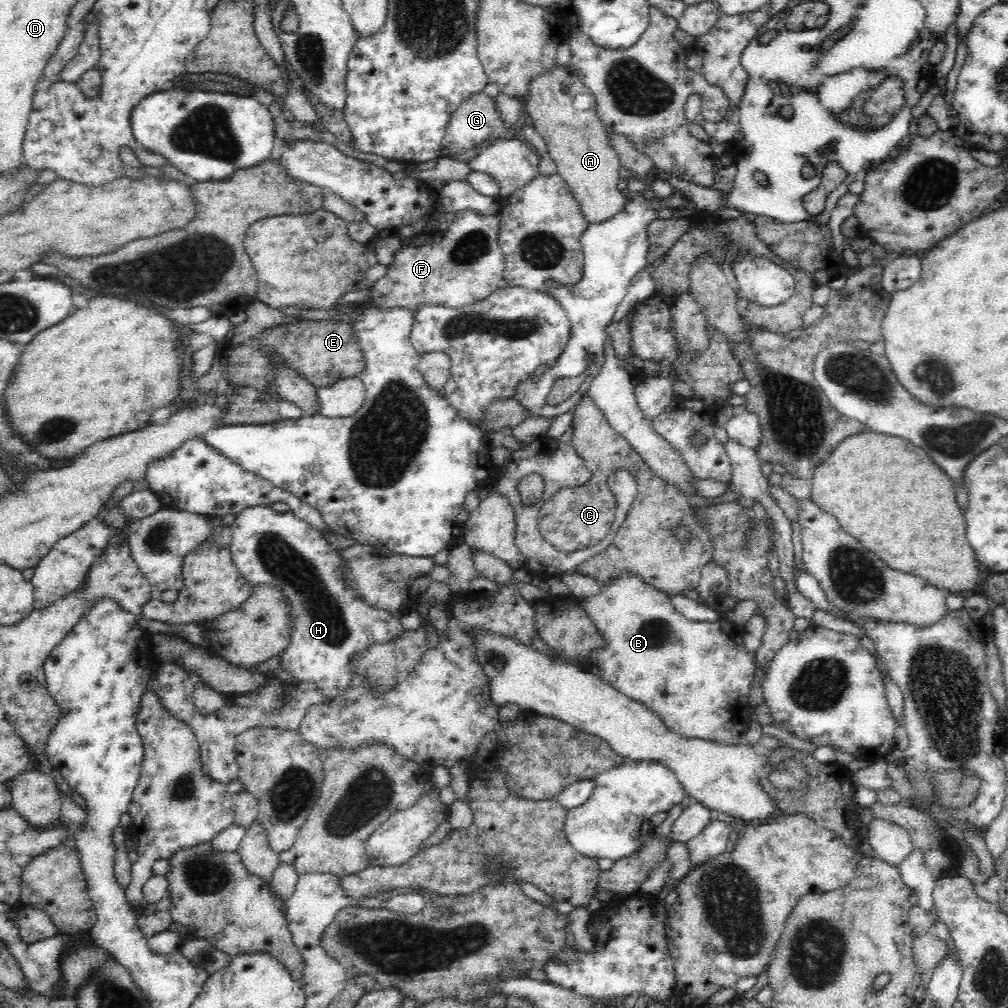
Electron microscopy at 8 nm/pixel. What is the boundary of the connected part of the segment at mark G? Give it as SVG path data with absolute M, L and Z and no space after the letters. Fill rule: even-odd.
M484 91L473 94L470 98L457 106L457 109L450 115L447 131L442 139L441 150L446 156L457 158L462 152L475 149L486 141L494 142L498 139L512 139L520 137L520 131L516 126L506 128L501 114L498 112L494 97L490 97Z

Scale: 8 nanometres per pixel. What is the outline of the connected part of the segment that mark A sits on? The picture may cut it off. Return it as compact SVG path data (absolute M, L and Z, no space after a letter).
M553 68L532 78L524 101L524 111L536 132L544 139L550 159L558 168L557 176L564 180L577 200L581 216L588 224L606 222L620 214L628 196L618 190L622 166L616 151L608 143L608 132L596 115L596 101L590 89L576 76L562 68Z

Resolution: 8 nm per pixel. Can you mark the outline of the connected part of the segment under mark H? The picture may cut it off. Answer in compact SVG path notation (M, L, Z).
M251 506L236 515L230 529L233 535L229 549L241 576L253 586L267 585L282 590L291 606L291 641L280 658L276 658L276 669L290 671L296 681L314 683L328 700L344 696L352 689L352 678L356 676L356 654L376 643L394 642L402 638L407 630L408 625L396 615L366 605L356 597L356 591L344 581L340 554L326 541L320 530L300 520L292 511L280 512L270 506Z

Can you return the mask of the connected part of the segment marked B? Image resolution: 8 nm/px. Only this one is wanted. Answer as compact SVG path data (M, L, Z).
M624 574L603 584L598 594L580 598L589 620L603 634L604 646L588 660L599 668L597 677L621 694L648 707L666 726L686 739L698 738L724 745L739 745L751 724L750 686L756 677L756 654L748 652L745 627L728 621L693 621L674 609L667 593L650 586L638 575Z

